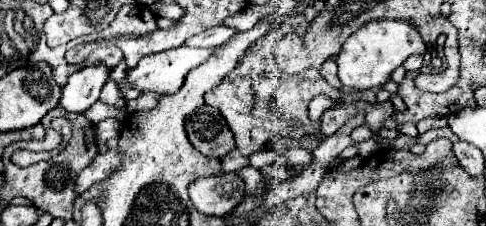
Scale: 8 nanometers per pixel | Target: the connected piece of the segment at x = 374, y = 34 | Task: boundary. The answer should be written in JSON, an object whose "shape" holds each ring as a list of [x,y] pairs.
{"shape":[[[373,20],[353,32],[347,42],[343,44],[337,66],[339,66],[339,80],[349,90],[375,90],[383,88],[383,84],[389,80],[391,72],[401,66],[411,54],[425,54],[425,44],[419,36],[419,32],[403,22],[397,20]]]}

